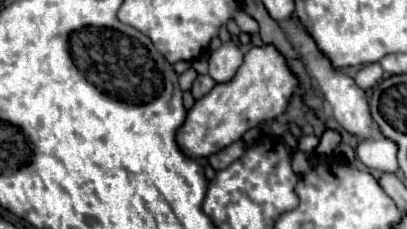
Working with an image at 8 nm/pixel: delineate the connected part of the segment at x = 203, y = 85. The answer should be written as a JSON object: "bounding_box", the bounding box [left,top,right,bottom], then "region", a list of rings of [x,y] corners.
{"bounding_box":[191,74,217,100],"region":[[[199,74],[197,76],[197,80],[193,82],[193,88],[191,88],[191,92],[193,92],[193,96],[195,96],[195,100],[199,100],[201,96],[205,96],[213,86],[215,86],[217,82],[209,76],[209,74]]]}

